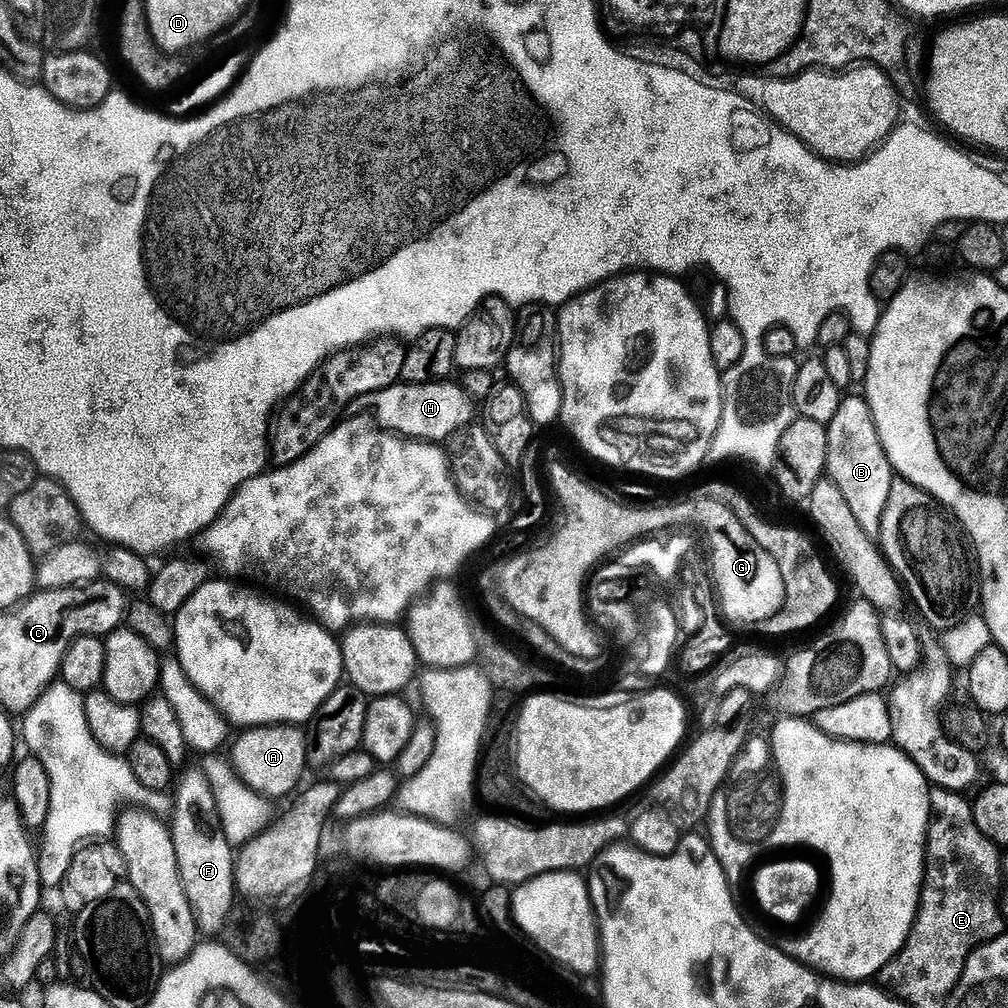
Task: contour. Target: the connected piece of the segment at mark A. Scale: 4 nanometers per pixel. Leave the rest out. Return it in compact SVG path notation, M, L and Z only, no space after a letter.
M288 724L252 726L241 732L244 733L237 738L232 754L230 753L230 761L237 775L263 797L275 798L274 796L288 796L292 791L295 793L301 787L304 767L309 767L310 764L308 736L300 733L303 731L299 727Z

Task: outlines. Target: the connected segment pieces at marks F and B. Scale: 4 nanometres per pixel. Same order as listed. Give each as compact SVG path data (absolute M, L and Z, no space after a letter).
M203 771L187 772L183 773L185 776L181 780L179 777L174 788L176 813L173 814L172 820L170 819L169 832L174 842L179 878L182 880L182 888L186 891L190 910L195 914L197 927L215 926L220 930L228 920L234 904L234 894L236 895L236 854L223 833L200 828L203 824L213 823L213 813L216 811L215 798L209 777Z
M860 394L845 395L838 406L838 414L834 414L834 418L826 425L826 431L827 479L833 480L838 490L842 490L854 518L858 518L858 526L862 526L868 536L879 537L882 514L886 510L886 498L890 498L894 469L882 446L882 438L878 434L878 426L874 422L867 399Z

